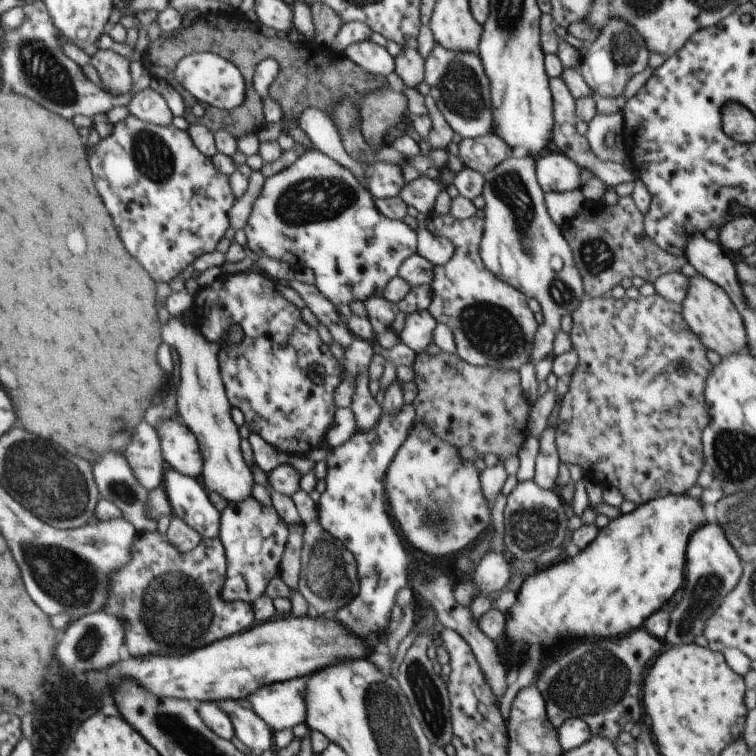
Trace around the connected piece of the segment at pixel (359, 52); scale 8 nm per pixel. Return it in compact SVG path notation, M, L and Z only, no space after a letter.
M361 41L348 46L343 56L370 73L375 78L382 79L395 72L395 58L388 50L372 41Z

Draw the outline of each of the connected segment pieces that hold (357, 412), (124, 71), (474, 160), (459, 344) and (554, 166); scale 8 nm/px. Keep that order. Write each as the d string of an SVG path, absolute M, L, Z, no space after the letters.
M364 370L356 380L358 380L356 392L354 392L350 408L356 420L357 430L366 432L378 424L378 420L382 416L382 409L370 393L368 370Z
M95 49L91 54L90 66L100 76L106 90L113 95L122 95L131 91L133 82L130 74L130 62L114 50Z
M486 134L479 138L464 138L459 144L459 158L465 167L484 175L511 156L510 146L502 142L496 134Z
M431 212L426 228L434 236L448 238L454 244L452 258L444 265L434 265L428 312L436 322L452 330L457 356L470 365L504 370L519 370L529 363L539 325L524 294L484 268L478 254L484 219L475 215L466 220L456 220L450 213Z
M546 152L535 160L536 180L544 193L570 192L582 186L582 170L564 154Z

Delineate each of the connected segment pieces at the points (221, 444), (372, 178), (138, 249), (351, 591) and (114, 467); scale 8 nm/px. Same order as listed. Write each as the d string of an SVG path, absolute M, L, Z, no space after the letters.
M170 318L162 326L162 340L166 340L180 356L180 379L176 408L181 423L196 436L202 454L202 480L206 489L222 496L228 503L243 502L253 491L252 472L244 461L240 447L239 428L232 420L230 402L220 378L218 350L221 346L215 340L202 338L193 318Z
M383 161L368 165L364 186L374 200L399 197L405 186L401 166Z
M129 115L122 122L118 122L113 126L113 132L107 138L101 139L96 148L92 148L90 152L90 166L94 166L94 178L98 178L98 192L102 194L108 212L114 218L114 226L118 226L118 234L122 234L122 242L126 242L126 250L140 260L140 264L148 270L148 274L156 280L156 282L170 283L173 278L181 275L182 272L192 265L200 256L216 251L217 244L225 236L226 231L230 227L228 219L229 211L236 203L237 198L229 184L229 176L214 168L214 164L210 157L205 156L192 143L189 133L184 130L176 129L173 124L167 126L154 125L142 121L136 116Z
M318 518L304 524L302 568L299 591L310 606L320 612L322 618L332 618L332 610L342 608L359 594L360 582L354 554L340 541L332 537L319 524Z
M106 454L96 466L94 466L94 482L97 482L97 488L101 499L107 499L114 503L122 513L123 518L132 523L138 531L138 534L151 533L157 531L157 521L151 520L146 515L146 504L149 492L146 491L132 472L128 460L120 454Z

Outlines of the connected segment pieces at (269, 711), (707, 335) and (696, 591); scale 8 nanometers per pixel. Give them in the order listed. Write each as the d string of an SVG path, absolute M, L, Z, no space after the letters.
M294 678L260 688L250 697L252 709L272 732L306 723L306 678Z
M699 273L688 280L690 282L688 282L686 298L681 303L682 318L702 342L702 345L720 356L730 356L730 354L747 350L747 335L742 316L738 313L728 294L720 286L710 282L708 278Z
M717 522L701 525L689 540L686 550L686 590L682 590L682 600L670 613L671 624L664 636L664 640L672 646L694 643L704 632L706 620L718 610L722 600L734 590L743 574L743 563Z

